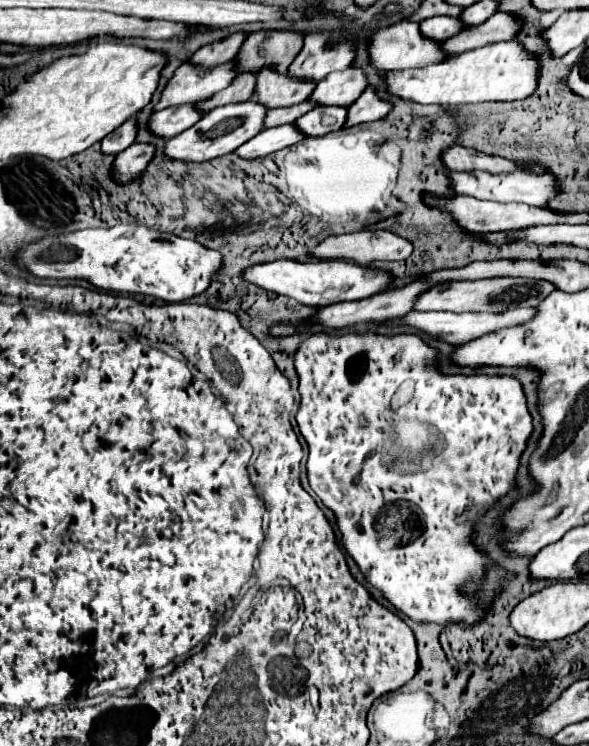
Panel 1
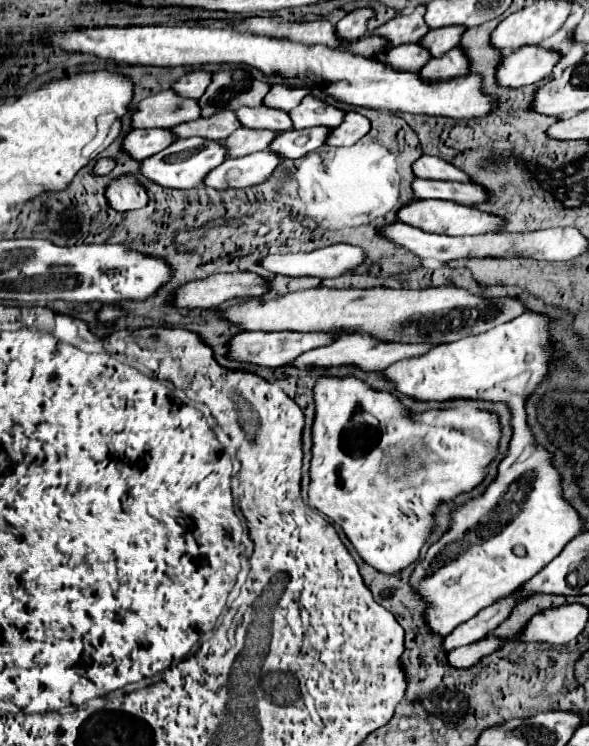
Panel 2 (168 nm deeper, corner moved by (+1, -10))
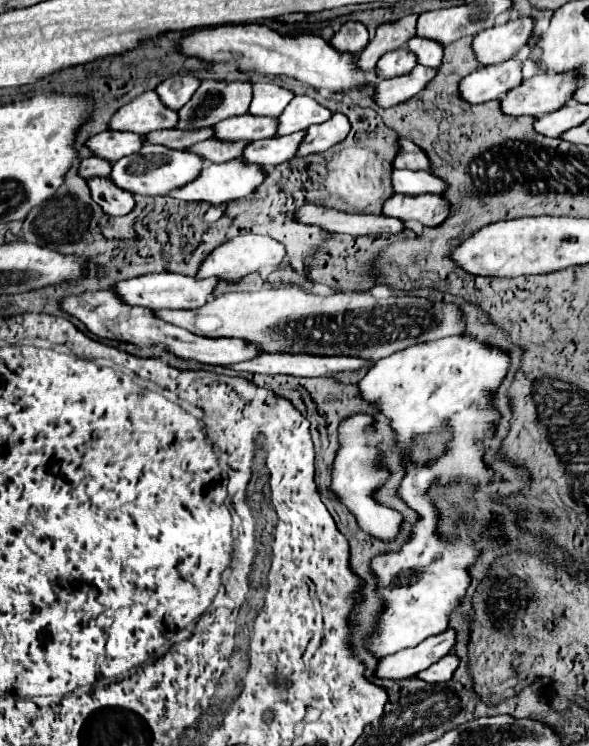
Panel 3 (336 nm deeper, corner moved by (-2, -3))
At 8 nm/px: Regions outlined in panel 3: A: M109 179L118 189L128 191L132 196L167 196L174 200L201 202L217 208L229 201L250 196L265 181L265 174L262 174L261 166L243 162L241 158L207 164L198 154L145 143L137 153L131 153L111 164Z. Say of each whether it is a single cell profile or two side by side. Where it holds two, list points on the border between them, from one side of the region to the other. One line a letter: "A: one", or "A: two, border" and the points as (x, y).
A: two, border (206, 163), (192, 180), (181, 187), (173, 188), (167, 195)

